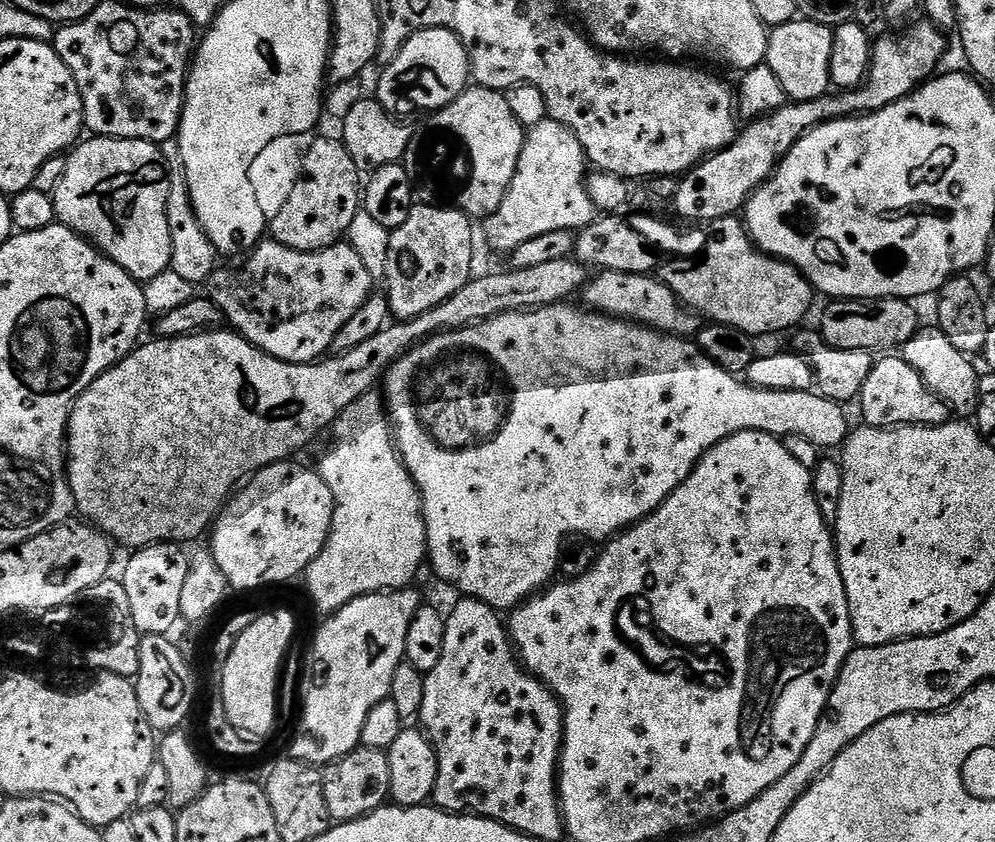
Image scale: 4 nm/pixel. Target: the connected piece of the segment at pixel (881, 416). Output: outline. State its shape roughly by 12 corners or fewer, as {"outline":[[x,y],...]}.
{"outline":[[903,355],[877,359],[858,397],[870,428],[936,428],[950,409]]}

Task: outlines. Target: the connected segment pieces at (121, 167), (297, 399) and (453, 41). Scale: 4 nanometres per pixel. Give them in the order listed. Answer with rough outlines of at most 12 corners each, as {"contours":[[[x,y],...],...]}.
{"contours":[[[86,140],[57,221],[135,280],[171,267],[161,145]],[[572,256],[473,275],[354,350],[152,338],[72,406],[78,512],[196,540],[441,332],[563,304]],[[422,28],[380,76],[378,99],[453,104],[470,84],[468,51]]]}

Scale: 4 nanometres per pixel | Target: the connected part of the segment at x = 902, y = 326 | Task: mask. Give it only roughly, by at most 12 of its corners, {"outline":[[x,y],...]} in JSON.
{"outline":[[833,299],[818,331],[842,350],[899,349],[909,301]]}

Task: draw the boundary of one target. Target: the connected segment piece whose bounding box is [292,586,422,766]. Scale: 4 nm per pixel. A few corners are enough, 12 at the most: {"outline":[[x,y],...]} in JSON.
{"outline":[[409,586],[325,619],[292,748],[323,766],[361,747],[422,600]]}

